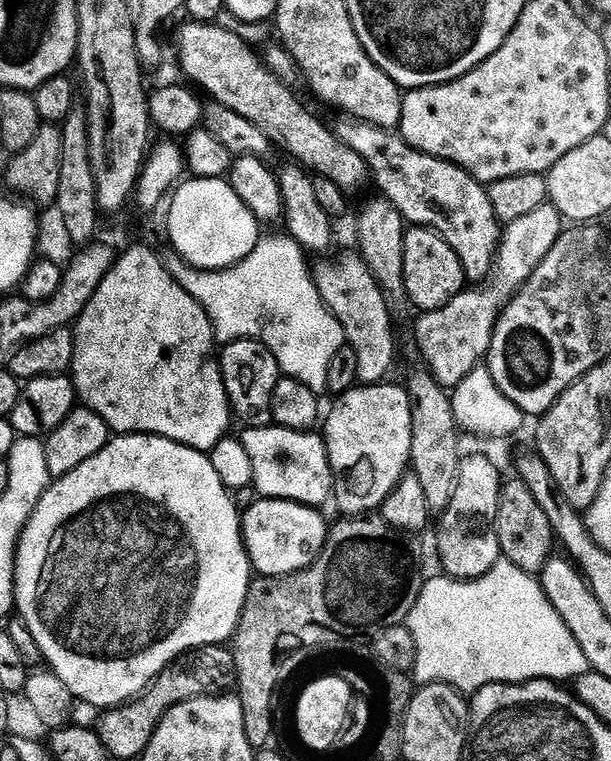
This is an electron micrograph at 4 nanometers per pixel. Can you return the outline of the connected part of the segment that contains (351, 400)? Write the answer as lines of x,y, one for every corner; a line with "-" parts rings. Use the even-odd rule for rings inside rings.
392,383
355,386
323,421
322,435
334,481
334,504
344,511
341,513
345,517
363,518
379,513
412,463
412,398
407,387
399,388

